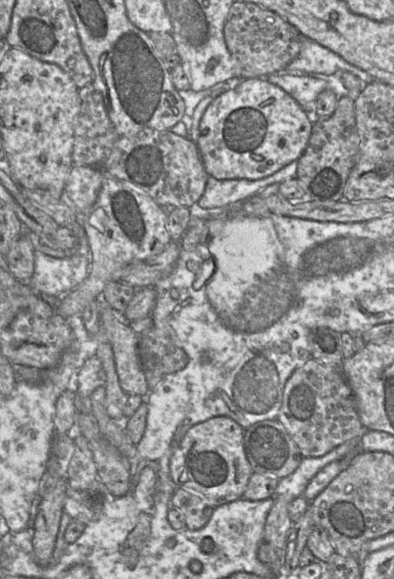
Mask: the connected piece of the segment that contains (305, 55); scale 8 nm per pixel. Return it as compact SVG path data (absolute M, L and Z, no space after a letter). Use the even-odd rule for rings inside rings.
M304 37L299 54L282 72L293 70L326 75L333 75L336 71L344 71L354 74L367 84L374 81L372 76L351 65L338 54Z

